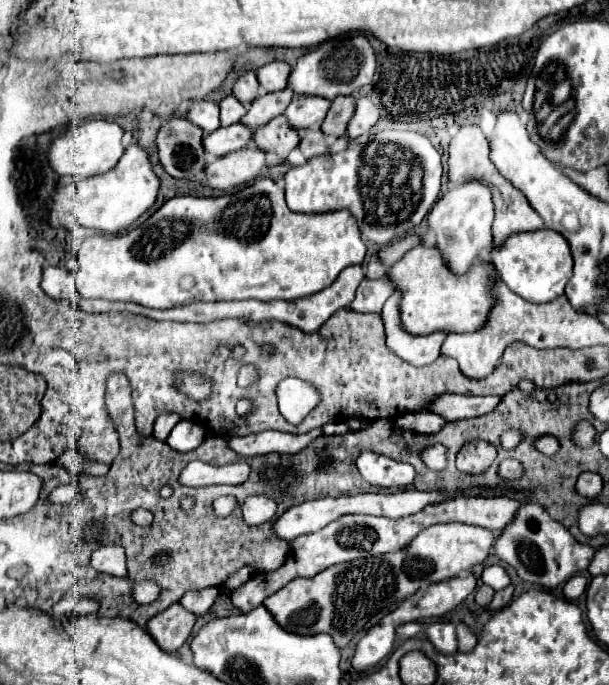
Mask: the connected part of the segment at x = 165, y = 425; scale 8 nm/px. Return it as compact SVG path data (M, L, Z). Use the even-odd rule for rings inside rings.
M161 414L159 418L157 418L157 422L155 422L155 426L153 426L153 436L157 438L157 440L161 440L161 442L165 442L167 440L167 436L169 436L169 432L173 430L173 424L177 424L181 420L181 416L177 416L177 414Z

